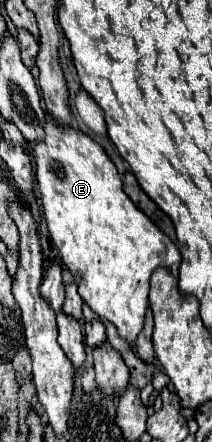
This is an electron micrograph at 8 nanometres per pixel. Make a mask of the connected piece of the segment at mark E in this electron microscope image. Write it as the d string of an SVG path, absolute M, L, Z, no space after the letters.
M46 117L46 137L32 147L32 157L36 163L36 185L48 231L64 265L76 277L80 297L92 307L94 313L116 325L118 335L126 339L128 345L134 345L144 327L150 277L158 267L166 267L176 275L176 267L172 265L182 263L178 247L130 201L130 197L122 191L122 179L116 171L116 165L110 161L104 149L82 131L70 127L60 129L56 123L52 123L52 117Z

